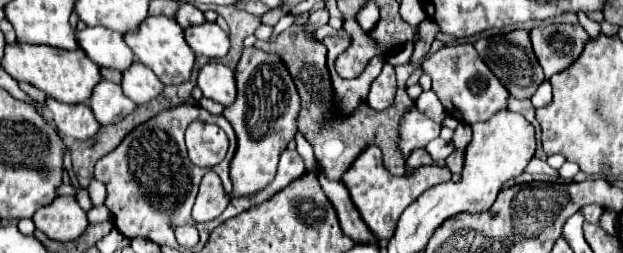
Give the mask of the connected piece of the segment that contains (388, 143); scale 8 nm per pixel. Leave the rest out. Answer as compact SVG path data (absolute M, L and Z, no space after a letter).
M290 25L282 35L278 35L276 43L264 43L257 40L254 47L260 47L266 53L274 53L286 63L286 69L290 69L290 77L294 79L294 85L300 95L300 113L296 119L298 131L310 141L314 147L314 155L324 167L324 173L328 179L340 179L346 169L354 163L354 159L370 145L376 145L382 149L386 157L386 169L392 175L402 175L406 171L402 163L402 155L398 155L398 123L402 113L412 105L412 99L408 97L406 89L400 89L400 97L384 109L384 111L372 111L366 103L360 105L360 109L348 117L348 119L336 119L332 115L332 85L330 85L330 75L326 69L326 47L320 43L314 43L312 33Z

